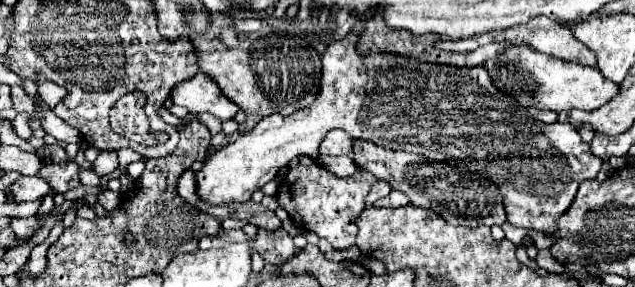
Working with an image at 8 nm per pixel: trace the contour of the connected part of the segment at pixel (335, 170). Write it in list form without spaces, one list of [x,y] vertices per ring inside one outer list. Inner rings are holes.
[[[342,155],[342,157],[318,157],[318,161],[328,173],[332,173],[336,177],[352,177],[358,171],[358,167],[352,163],[352,159],[348,155]]]

